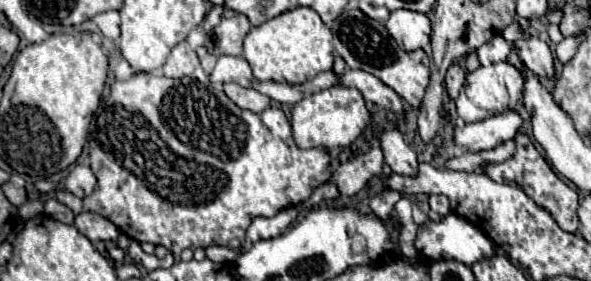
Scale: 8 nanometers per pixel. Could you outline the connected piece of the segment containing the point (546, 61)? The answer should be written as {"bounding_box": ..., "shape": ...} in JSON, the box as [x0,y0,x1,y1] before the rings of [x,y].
{"bounding_box":[510,36,554,76],"shape":[[[536,36],[520,38],[510,44],[518,58],[524,62],[528,70],[532,70],[536,76],[552,76],[554,74],[554,58],[546,42],[542,42]]]}

